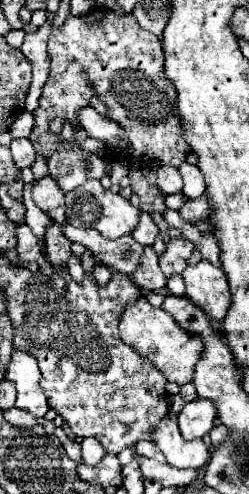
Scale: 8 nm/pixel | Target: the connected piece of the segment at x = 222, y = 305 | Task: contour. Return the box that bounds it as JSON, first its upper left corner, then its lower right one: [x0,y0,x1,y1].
[182,261,232,321]

